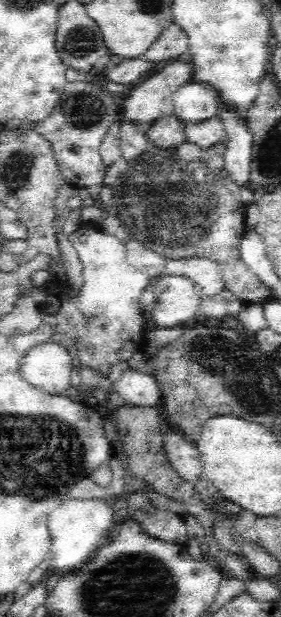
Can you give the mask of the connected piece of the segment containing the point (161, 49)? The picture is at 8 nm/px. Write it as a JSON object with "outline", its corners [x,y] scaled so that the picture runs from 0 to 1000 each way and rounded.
{"outline":[[[605,41],[584,47],[569,63],[541,73],[520,89],[520,99],[569,102],[569,99],[626,99],[641,89],[676,86],[676,63],[633,41]]]}

